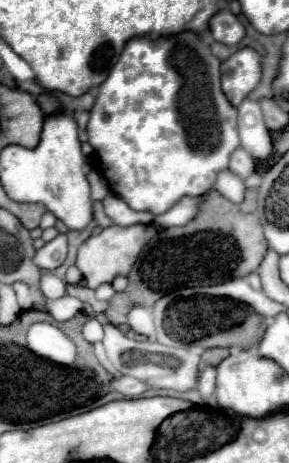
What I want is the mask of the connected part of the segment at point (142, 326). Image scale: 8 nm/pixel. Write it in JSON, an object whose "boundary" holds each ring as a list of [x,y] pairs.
{"boundary":[[[132,305],[130,313],[128,313],[128,325],[142,335],[152,335],[152,309],[150,307],[142,307],[142,305]]]}

